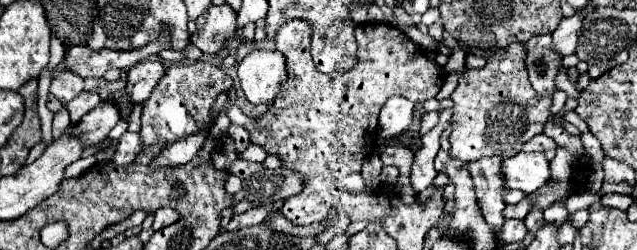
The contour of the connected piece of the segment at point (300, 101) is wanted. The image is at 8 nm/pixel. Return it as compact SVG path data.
M300 18L284 22L276 34L276 48L282 50L286 56L288 80L282 84L278 96L274 98L272 108L262 118L258 118L258 126L264 128L264 132L254 130L252 118L244 116L244 112L234 102L228 108L230 122L244 126L250 132L250 142L264 146L268 154L278 154L284 166L298 168L298 172L306 176L306 188L298 196L286 198L282 206L282 214L296 226L322 222L328 216L330 208L337 208L333 192L336 189L346 188L344 184L346 176L360 172L364 158L372 152L376 144L378 112L390 96L406 96L412 102L424 102L428 98L434 98L444 84L444 76L436 66L436 62L428 60L426 52L398 28L388 24L360 24L354 30L354 34L358 42L358 64L346 72L338 70L332 74L324 74L316 70L314 60L310 56L310 38L312 38L310 24L306 24L306 20Z

